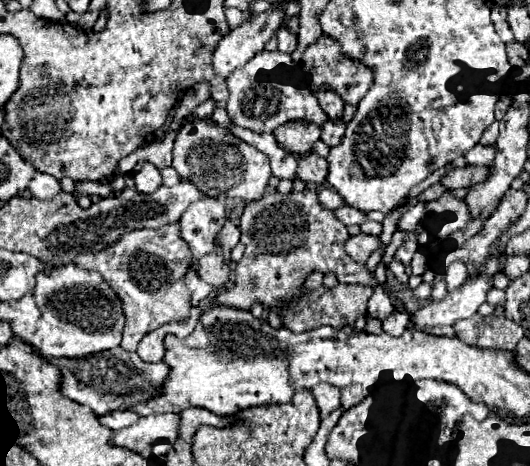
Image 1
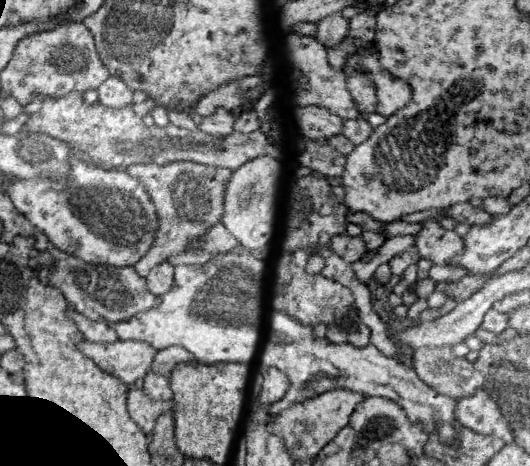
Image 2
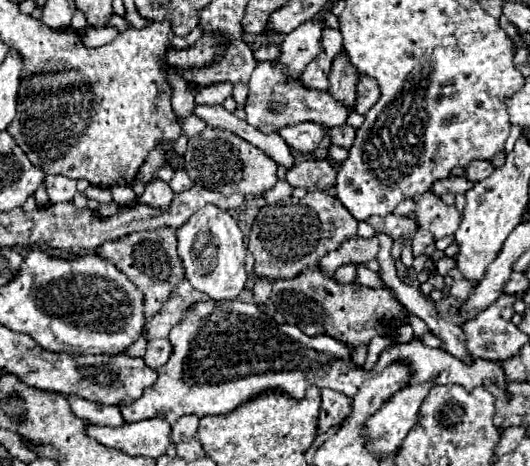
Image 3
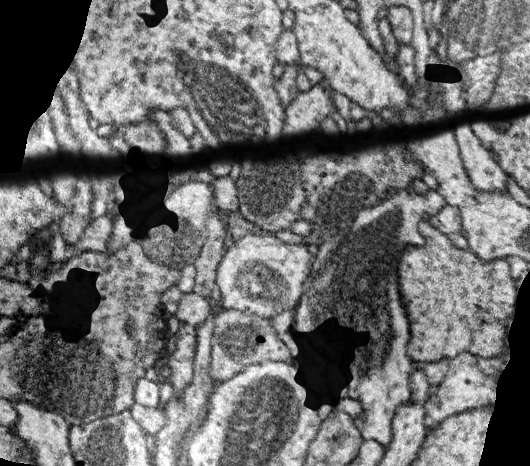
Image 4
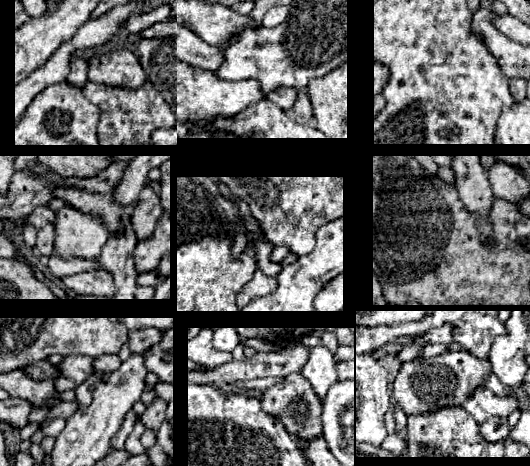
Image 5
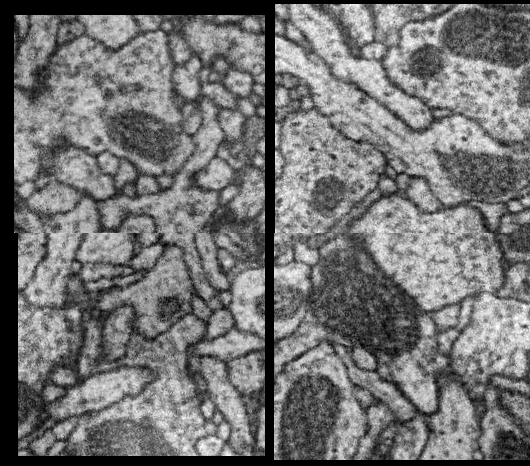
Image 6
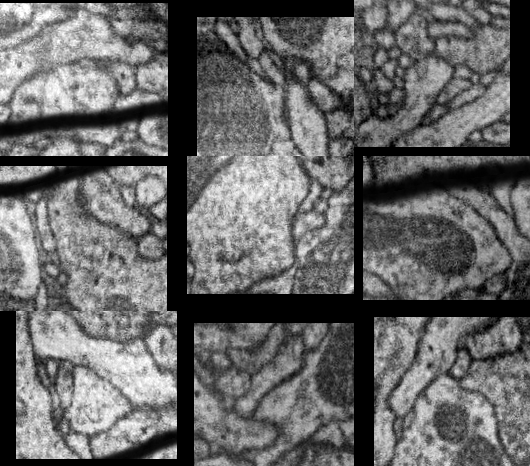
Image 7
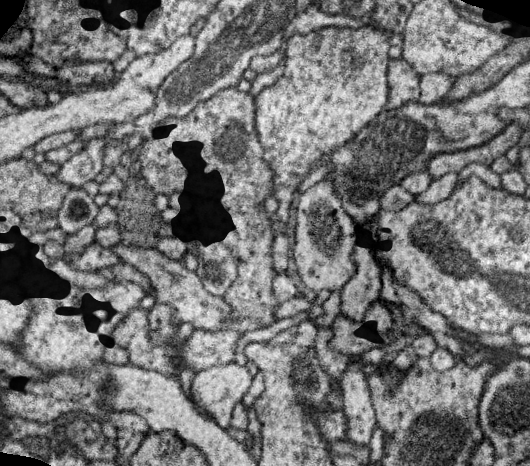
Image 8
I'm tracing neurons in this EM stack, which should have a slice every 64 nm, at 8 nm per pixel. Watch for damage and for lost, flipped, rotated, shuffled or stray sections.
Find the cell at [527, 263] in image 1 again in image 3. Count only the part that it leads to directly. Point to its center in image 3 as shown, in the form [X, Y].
[517, 284]

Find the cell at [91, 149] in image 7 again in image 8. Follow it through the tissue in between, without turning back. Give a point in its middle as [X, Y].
[55, 250]

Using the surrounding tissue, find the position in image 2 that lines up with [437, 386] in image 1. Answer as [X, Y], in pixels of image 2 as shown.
[383, 406]

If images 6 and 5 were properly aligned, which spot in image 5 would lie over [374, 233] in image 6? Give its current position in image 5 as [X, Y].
[215, 239]

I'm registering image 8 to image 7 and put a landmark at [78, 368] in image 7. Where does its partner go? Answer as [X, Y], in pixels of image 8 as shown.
[222, 427]

